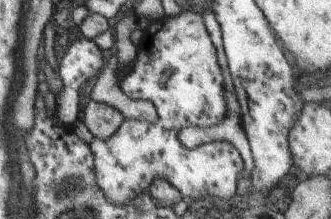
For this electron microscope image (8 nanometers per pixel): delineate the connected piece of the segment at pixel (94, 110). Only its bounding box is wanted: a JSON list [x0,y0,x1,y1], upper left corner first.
[80,101,124,140]

